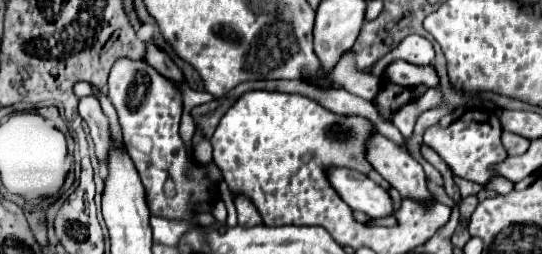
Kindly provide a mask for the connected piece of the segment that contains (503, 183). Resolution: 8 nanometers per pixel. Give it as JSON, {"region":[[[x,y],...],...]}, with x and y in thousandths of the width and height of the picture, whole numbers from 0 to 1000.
{"region":[[[917,693],[906,705],[899,728],[891,732],[891,744],[910,748],[919,764],[930,768],[946,752],[946,732],[948,720],[939,713],[935,701],[928,693]]]}

